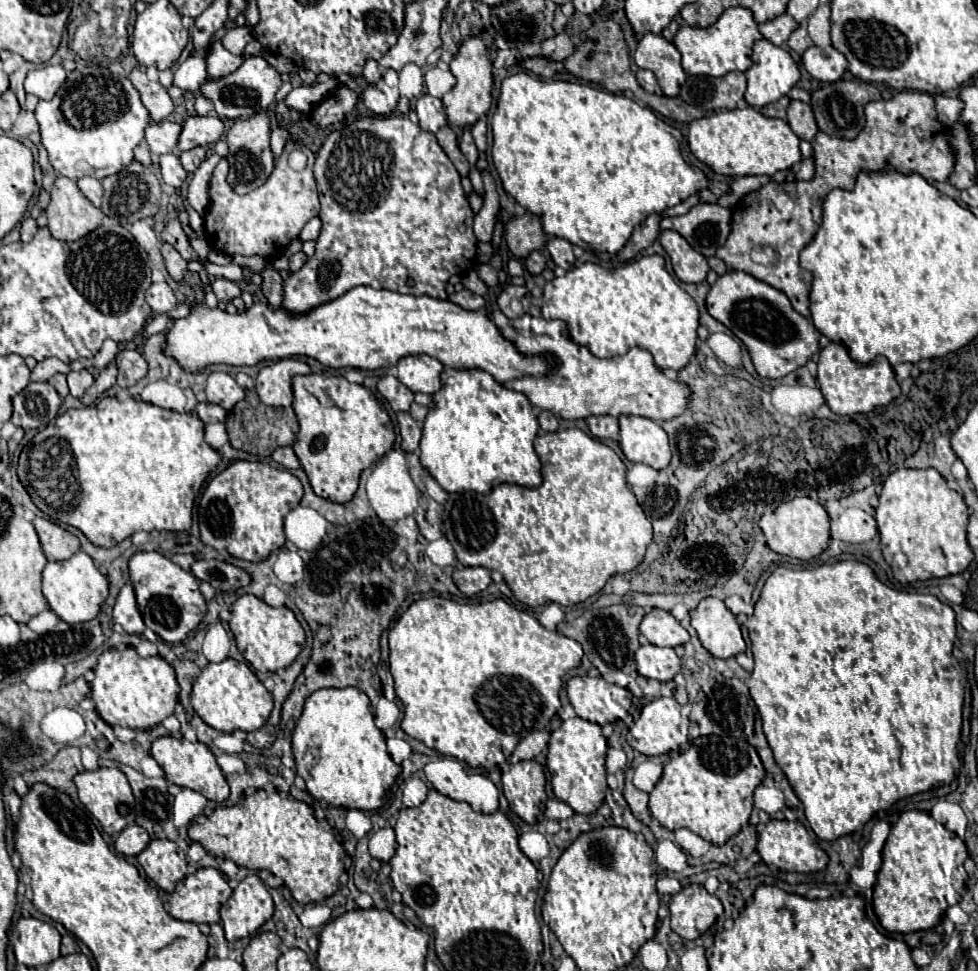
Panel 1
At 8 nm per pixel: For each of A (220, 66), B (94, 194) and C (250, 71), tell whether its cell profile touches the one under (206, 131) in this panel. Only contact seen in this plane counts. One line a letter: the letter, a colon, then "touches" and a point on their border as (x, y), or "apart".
A: apart
B: apart
C: touches (218, 116)

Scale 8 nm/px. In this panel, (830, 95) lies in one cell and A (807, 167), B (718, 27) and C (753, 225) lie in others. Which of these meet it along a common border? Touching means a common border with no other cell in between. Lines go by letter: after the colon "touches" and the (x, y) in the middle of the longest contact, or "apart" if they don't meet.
A: apart
B: apart
C: touches (859, 132)

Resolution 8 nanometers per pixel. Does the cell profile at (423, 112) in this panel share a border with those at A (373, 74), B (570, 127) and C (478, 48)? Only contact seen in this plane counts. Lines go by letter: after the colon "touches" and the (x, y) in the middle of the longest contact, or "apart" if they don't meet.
A: apart
B: apart
C: touches (443, 111)

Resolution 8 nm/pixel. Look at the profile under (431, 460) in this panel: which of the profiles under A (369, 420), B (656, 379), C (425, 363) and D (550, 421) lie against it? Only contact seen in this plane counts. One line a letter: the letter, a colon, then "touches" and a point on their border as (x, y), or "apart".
A: apart
B: touches (520, 392)
C: touches (440, 381)
D: touches (538, 424)

